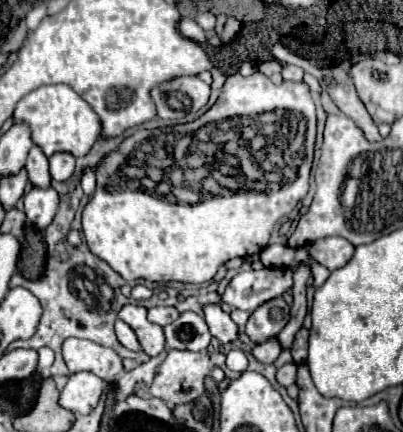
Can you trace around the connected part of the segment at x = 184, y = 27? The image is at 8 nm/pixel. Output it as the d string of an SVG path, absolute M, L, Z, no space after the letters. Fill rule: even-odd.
M184 18L182 22L180 22L180 26L178 26L178 30L180 30L180 34L184 36L184 38L188 38L188 40L192 40L192 42L198 42L200 46L204 46L206 44L206 36L204 36L204 30L194 22L194 20L190 20L190 18Z

